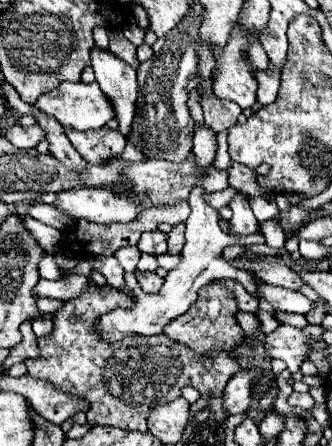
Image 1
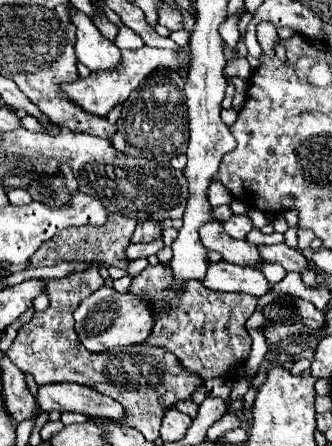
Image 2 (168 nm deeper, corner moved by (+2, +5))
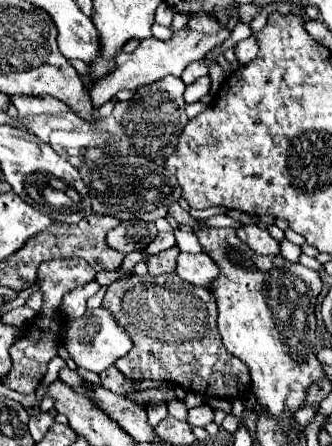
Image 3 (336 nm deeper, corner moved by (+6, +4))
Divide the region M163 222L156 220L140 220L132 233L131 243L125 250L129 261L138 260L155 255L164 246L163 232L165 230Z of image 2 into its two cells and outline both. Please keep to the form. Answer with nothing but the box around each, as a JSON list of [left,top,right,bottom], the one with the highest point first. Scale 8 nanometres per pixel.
[[131,220,163,243],[125,240,164,261]]

